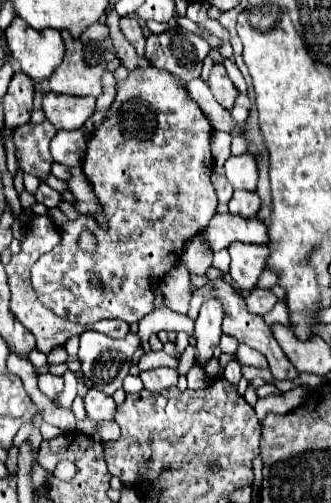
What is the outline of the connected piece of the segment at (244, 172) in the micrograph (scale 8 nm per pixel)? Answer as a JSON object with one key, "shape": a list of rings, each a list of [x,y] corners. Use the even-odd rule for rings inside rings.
{"shape":[[[244,153],[238,157],[230,157],[224,163],[226,169],[226,179],[234,189],[244,189],[244,191],[254,191],[256,189],[256,181],[258,181],[258,169],[256,169],[256,161],[254,155]]]}

